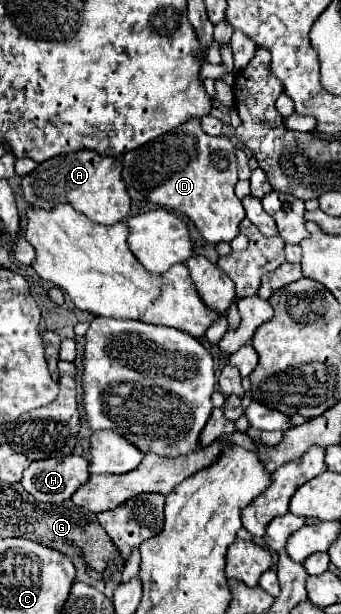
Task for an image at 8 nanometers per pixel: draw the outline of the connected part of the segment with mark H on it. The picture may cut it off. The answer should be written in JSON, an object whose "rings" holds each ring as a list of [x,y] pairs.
{"rings":[[[67,455],[63,459],[43,459],[31,463],[21,479],[21,485],[39,501],[61,503],[69,499],[83,481],[87,481],[87,459]]]}

